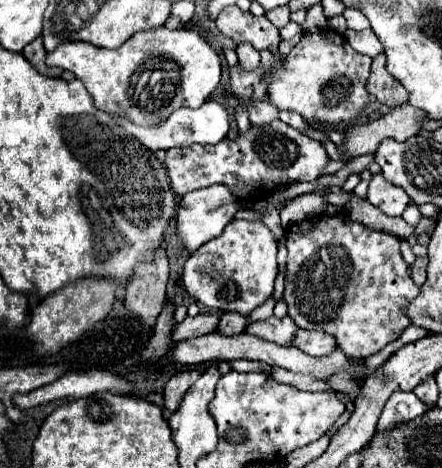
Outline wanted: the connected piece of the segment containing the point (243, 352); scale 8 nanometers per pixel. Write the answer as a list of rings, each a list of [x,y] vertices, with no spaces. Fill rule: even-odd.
[[[210,333],[210,335],[202,335],[202,337],[194,337],[194,339],[186,339],[176,343],[176,349],[172,353],[174,361],[184,363],[184,365],[198,365],[198,363],[206,363],[206,361],[232,361],[232,359],[256,359],[256,361],[264,361],[268,365],[278,365],[278,367],[286,367],[294,373],[306,373],[306,375],[314,375],[314,377],[328,377],[334,371],[350,371],[348,367],[348,357],[338,349],[334,351],[334,355],[328,357],[310,357],[302,351],[298,351],[298,347],[278,347],[276,343],[270,343],[266,339],[260,339],[256,335],[250,333],[240,333],[234,337],[224,337],[218,333]]]

